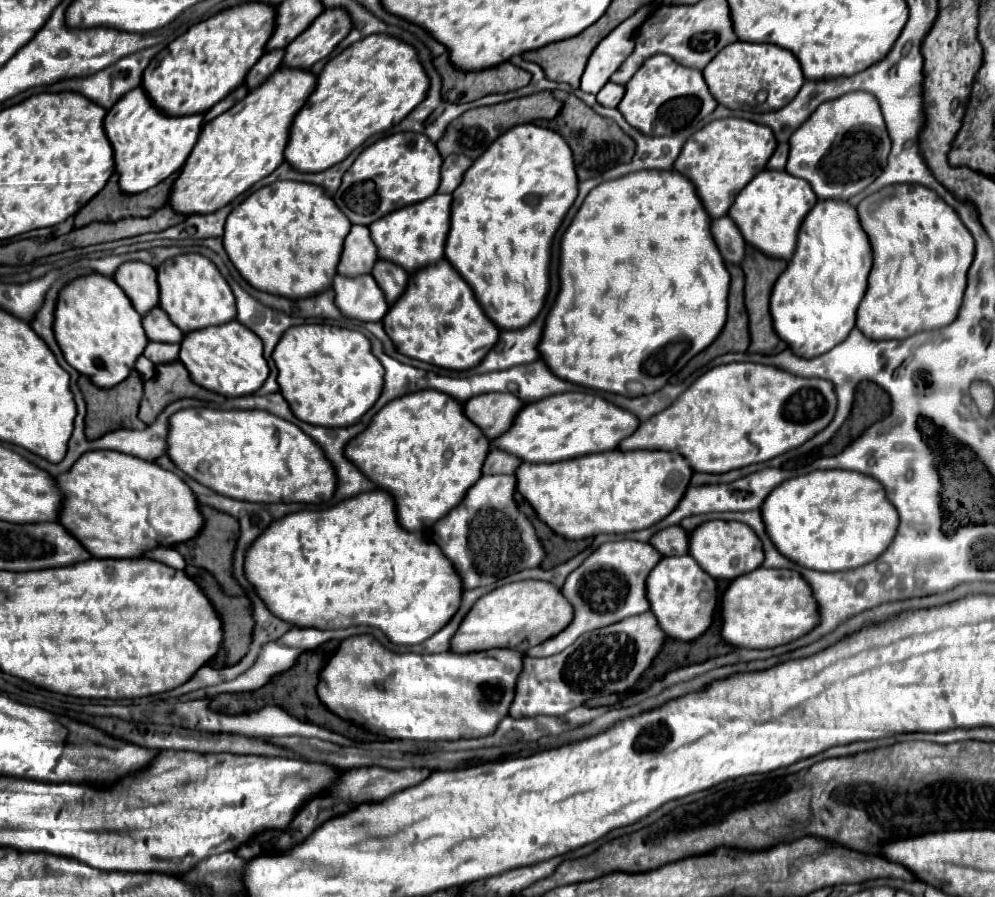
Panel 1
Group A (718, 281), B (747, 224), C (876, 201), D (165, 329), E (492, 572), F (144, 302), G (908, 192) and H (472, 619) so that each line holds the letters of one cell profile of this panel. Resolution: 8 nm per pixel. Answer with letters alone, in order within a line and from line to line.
A
B
C G
D
E
F
H

